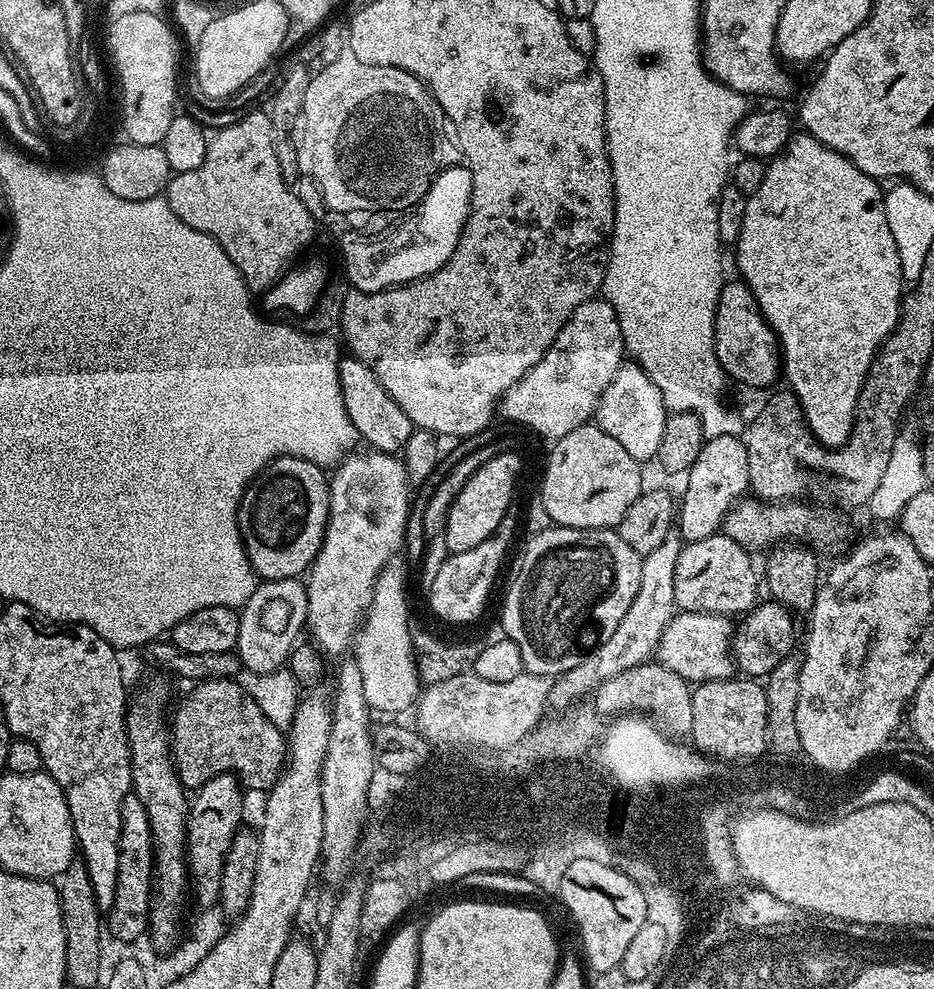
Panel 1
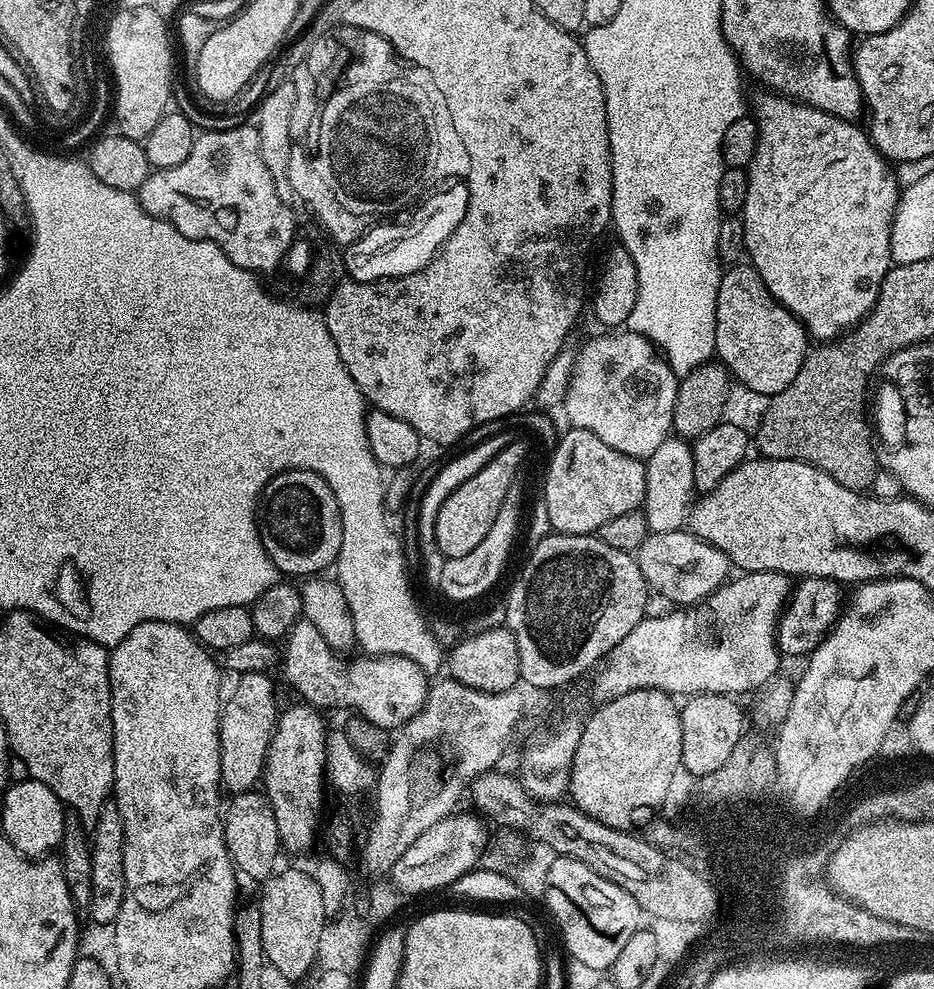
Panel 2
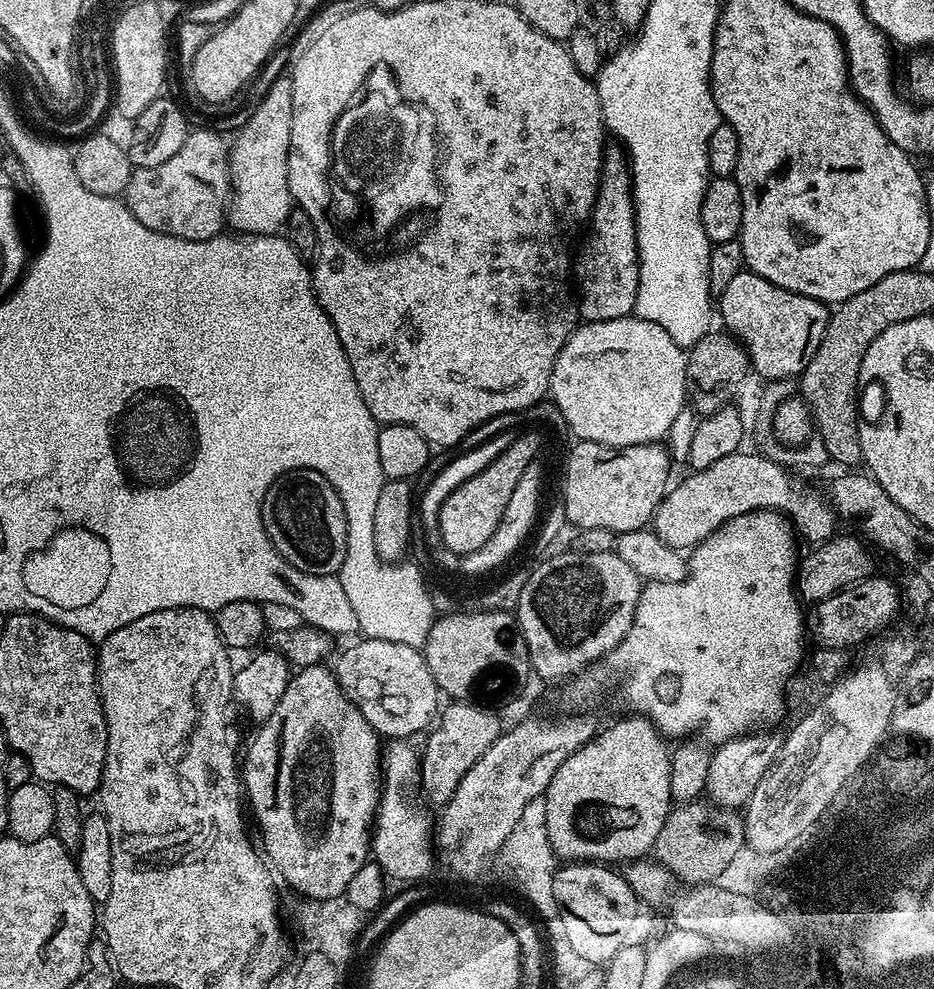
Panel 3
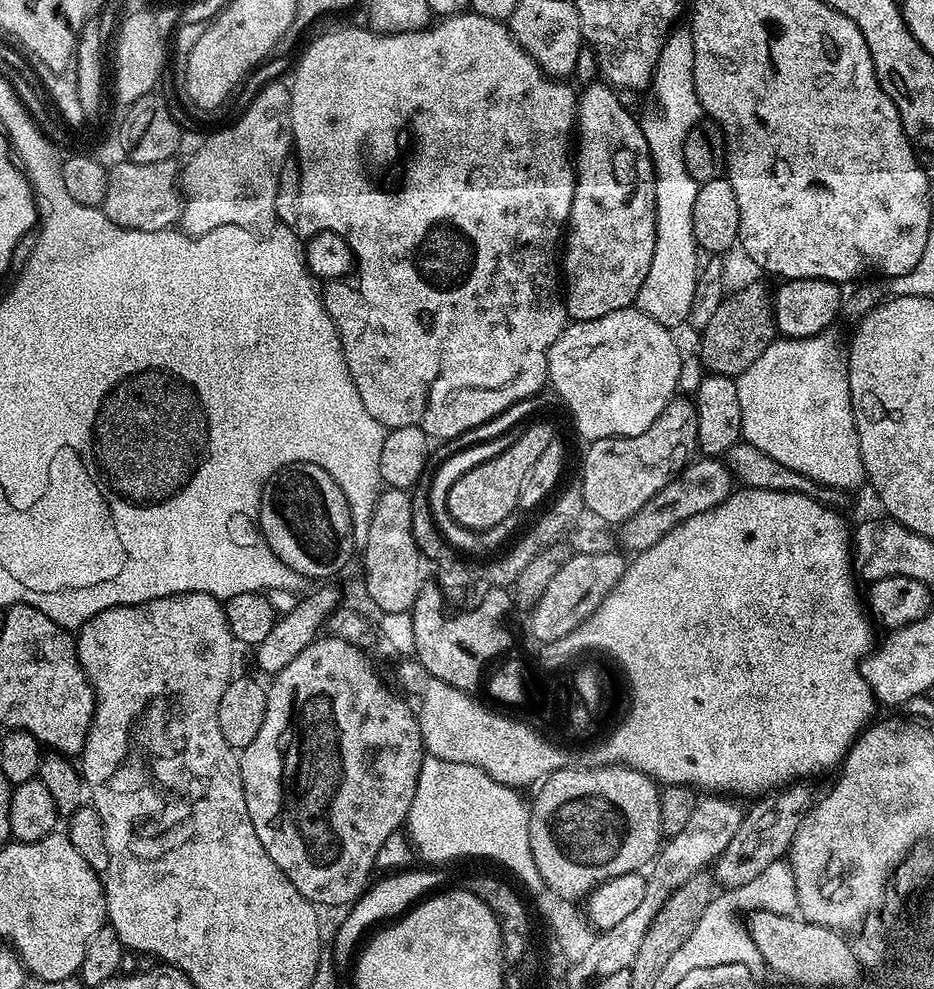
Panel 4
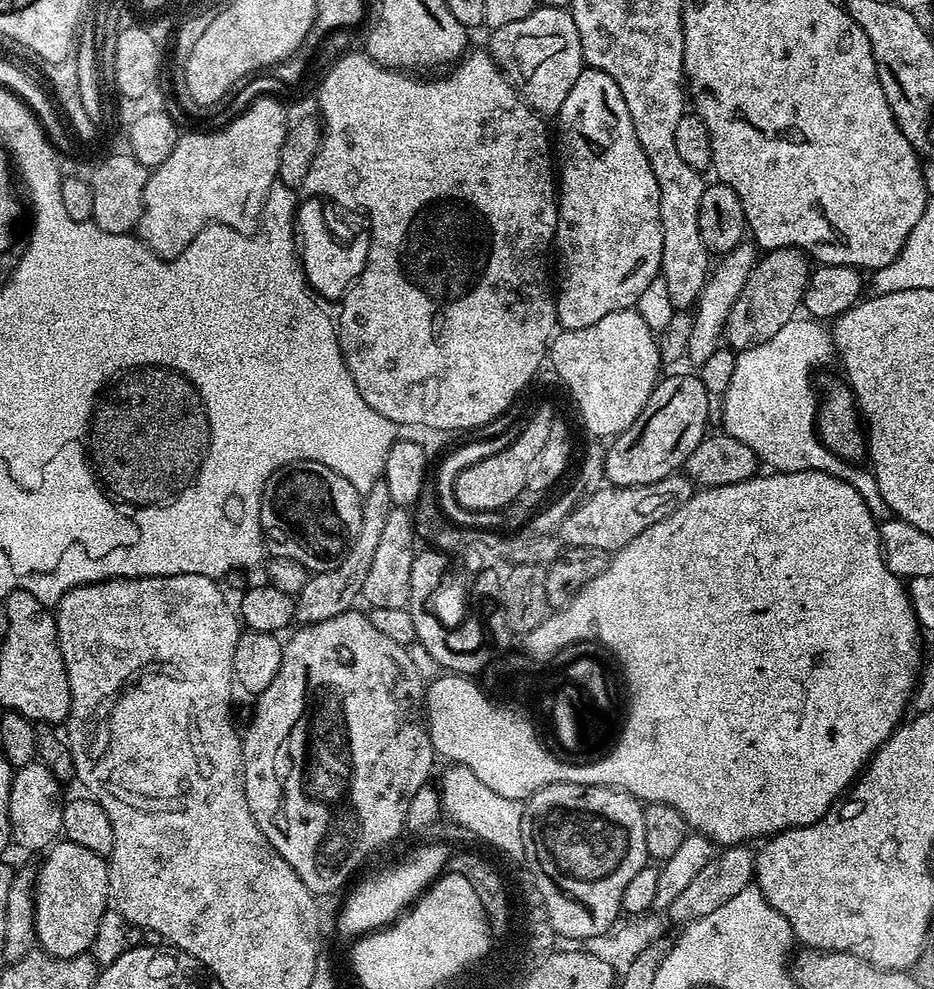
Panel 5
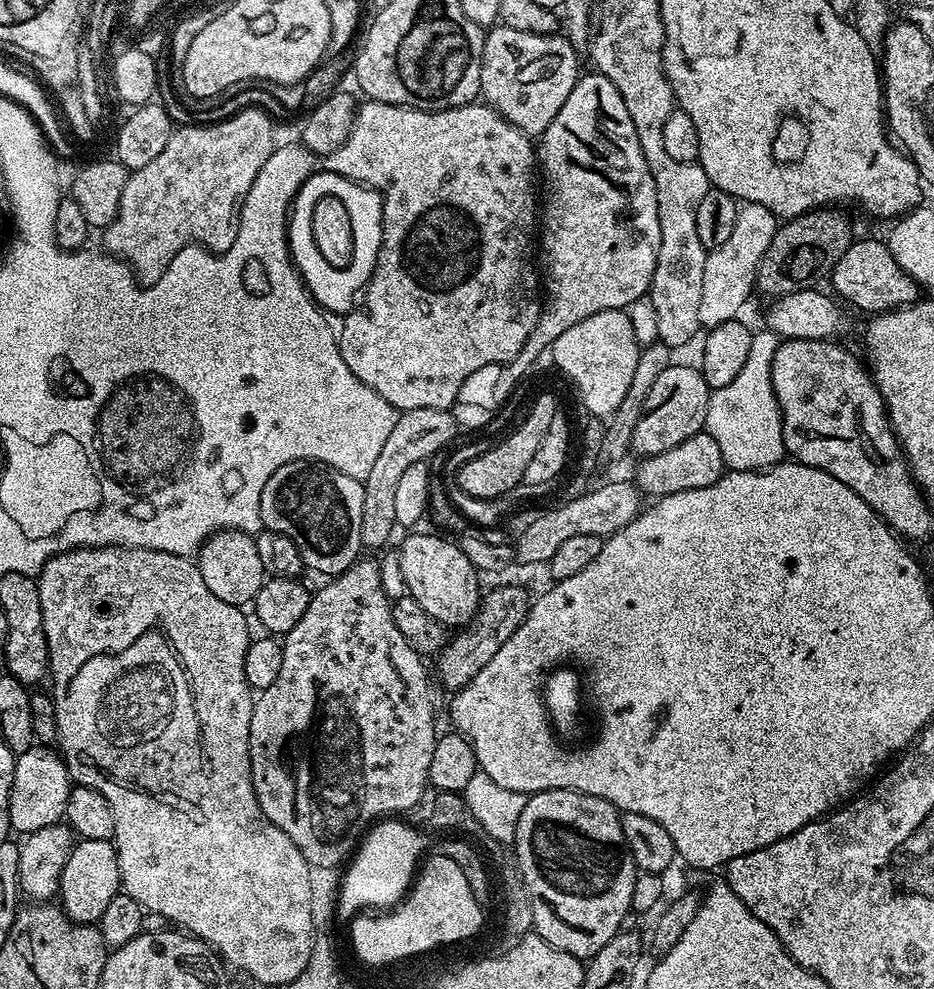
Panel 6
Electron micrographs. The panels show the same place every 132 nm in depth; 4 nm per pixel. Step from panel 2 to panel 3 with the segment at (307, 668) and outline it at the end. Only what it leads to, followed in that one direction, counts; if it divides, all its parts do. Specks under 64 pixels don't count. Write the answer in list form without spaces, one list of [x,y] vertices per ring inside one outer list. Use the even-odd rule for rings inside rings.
[[[363,637],[361,641],[348,647],[334,664],[336,680],[340,688],[360,713],[367,716],[384,714],[384,726],[387,739],[407,739],[420,731],[423,733],[435,719],[440,701],[440,691],[434,682],[430,668],[426,665],[423,651],[420,648],[408,647],[402,643],[388,643],[382,639]]]

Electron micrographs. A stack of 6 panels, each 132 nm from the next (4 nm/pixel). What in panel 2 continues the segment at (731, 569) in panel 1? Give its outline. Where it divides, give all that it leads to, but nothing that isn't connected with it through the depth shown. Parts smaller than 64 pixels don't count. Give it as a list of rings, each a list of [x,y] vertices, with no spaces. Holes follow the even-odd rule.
[[[690,530],[649,533],[635,552],[634,559],[649,589],[653,593],[659,592],[672,606],[699,605],[730,576],[728,556],[705,540],[699,540]]]

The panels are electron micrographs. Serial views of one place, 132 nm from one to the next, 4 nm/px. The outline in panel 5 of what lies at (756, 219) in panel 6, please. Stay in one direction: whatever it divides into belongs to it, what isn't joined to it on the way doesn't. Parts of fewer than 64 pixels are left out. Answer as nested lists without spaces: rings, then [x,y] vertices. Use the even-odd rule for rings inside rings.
[[[742,242],[732,252],[725,253],[717,270],[709,275],[707,282],[700,292],[693,313],[690,332],[690,346],[688,347],[687,361],[693,363],[693,367],[699,368],[704,365],[707,358],[710,358],[716,348],[721,345],[725,322],[728,321],[730,309],[737,301],[742,287],[746,284],[750,270],[758,259],[758,252],[755,245],[750,242]]]

